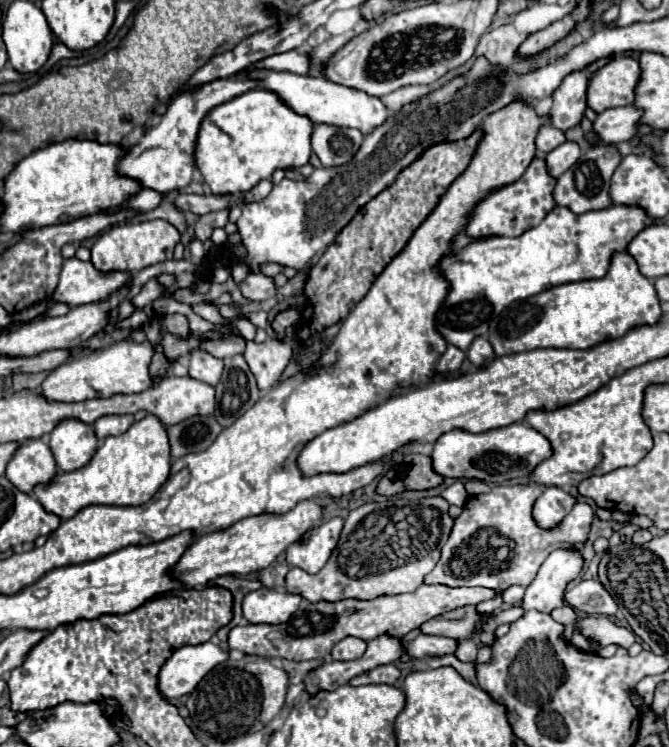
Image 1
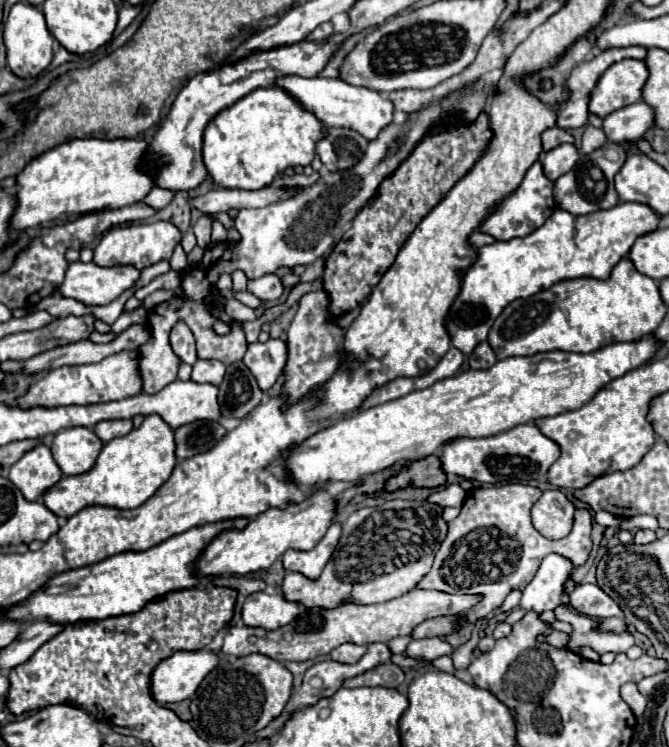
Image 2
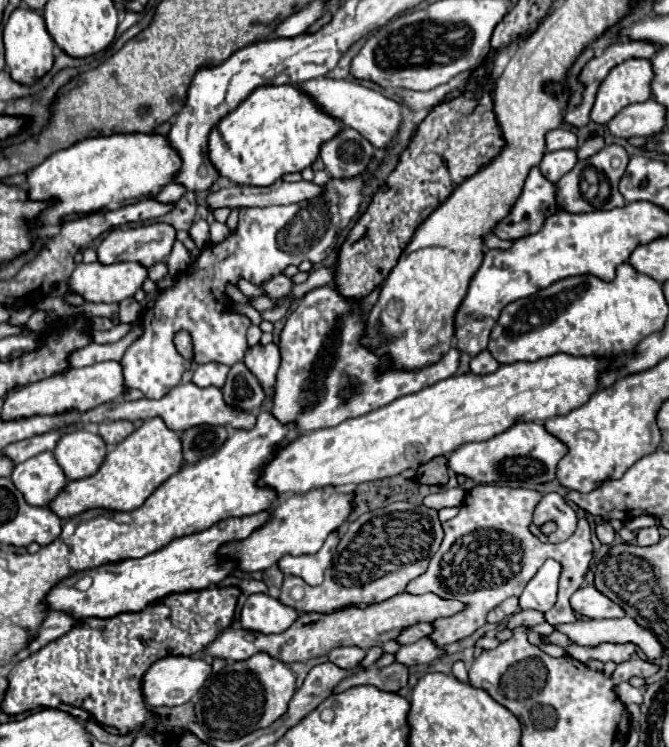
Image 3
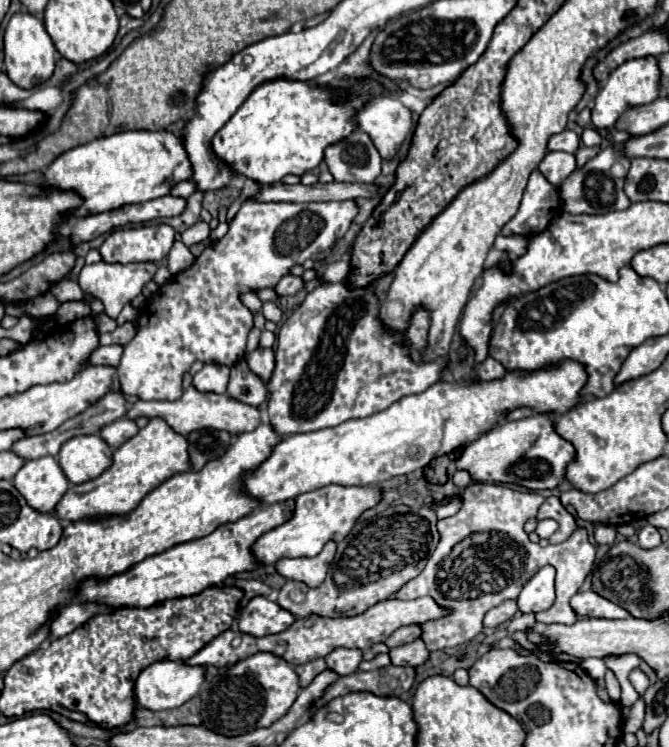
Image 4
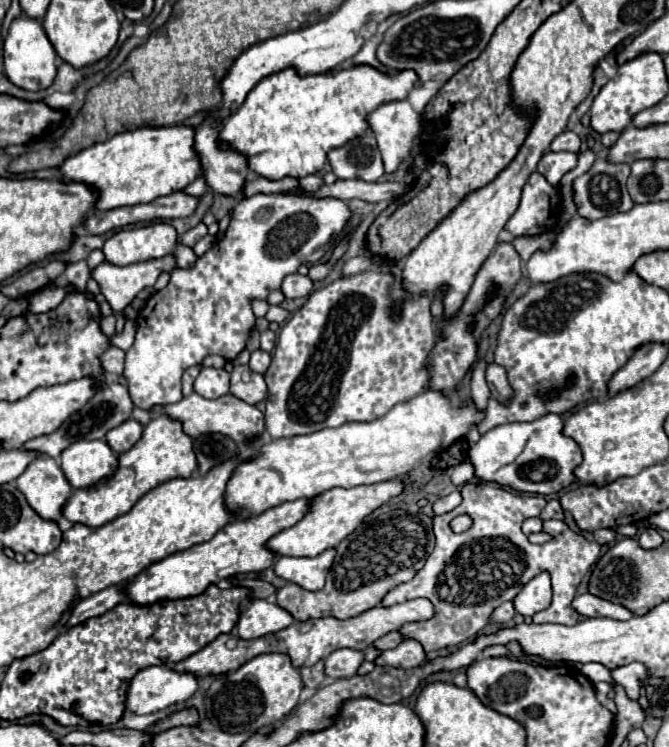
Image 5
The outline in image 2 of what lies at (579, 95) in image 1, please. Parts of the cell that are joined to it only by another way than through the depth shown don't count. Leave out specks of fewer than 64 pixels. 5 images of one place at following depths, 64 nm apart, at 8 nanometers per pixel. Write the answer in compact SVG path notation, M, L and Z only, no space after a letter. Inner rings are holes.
M640 46L610 48L610 50L604 50L600 56L584 60L572 68L570 76L566 78L566 90L570 92L568 100L558 108L558 120L556 120L558 128L564 128L564 130L580 128L588 122L588 102L590 102L592 88L596 86L598 78L608 66L624 58L644 60L646 50Z

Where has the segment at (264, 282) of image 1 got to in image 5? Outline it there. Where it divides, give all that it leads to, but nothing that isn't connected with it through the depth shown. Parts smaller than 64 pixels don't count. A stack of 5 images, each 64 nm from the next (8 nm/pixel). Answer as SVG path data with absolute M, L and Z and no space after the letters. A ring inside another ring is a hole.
M290 274L286 276L286 280L282 282L282 294L286 298L304 298L312 292L312 280L308 276L300 276L300 274Z

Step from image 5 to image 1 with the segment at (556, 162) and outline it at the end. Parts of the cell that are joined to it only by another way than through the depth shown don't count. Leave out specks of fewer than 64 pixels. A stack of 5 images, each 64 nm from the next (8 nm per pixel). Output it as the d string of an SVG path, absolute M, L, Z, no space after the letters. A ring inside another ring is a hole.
M564 142L562 146L558 146L556 150L546 154L546 164L548 164L548 172L550 176L558 178L560 174L564 174L576 160L580 158L580 146L576 142Z

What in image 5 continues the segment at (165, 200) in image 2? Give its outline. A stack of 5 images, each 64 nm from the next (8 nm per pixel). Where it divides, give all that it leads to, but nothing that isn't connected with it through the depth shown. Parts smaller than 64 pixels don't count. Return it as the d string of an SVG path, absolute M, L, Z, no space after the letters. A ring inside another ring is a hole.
M198 176L198 178L196 178L194 182L190 182L182 192L190 194L190 196L202 196L206 190L208 190L208 188L206 188L206 184L204 184L204 178Z

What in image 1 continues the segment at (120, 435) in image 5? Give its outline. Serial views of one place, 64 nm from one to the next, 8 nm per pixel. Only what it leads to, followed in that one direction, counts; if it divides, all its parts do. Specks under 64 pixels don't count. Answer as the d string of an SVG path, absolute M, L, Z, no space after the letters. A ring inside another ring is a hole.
M106 414L94 422L94 432L98 440L104 440L106 436L116 436L118 432L126 432L126 428L130 428L132 422L134 414L118 414L118 416Z

